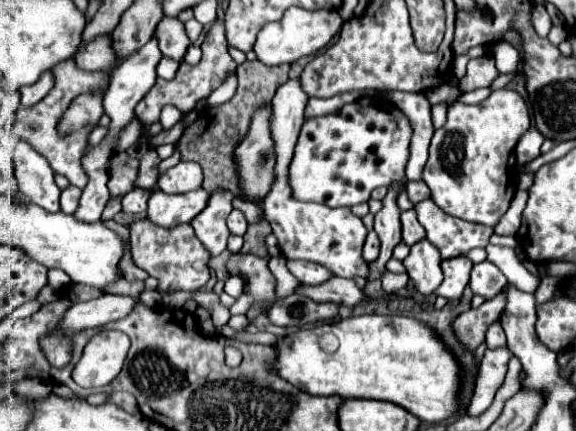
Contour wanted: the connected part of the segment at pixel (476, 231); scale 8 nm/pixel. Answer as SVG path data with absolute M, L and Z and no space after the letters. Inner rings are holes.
M432 197L416 203L414 209L418 213L418 221L426 229L426 239L430 239L430 243L438 247L442 259L460 257L472 249L485 248L490 235L494 233L492 227L466 223L464 219L446 215L446 211L434 205Z

